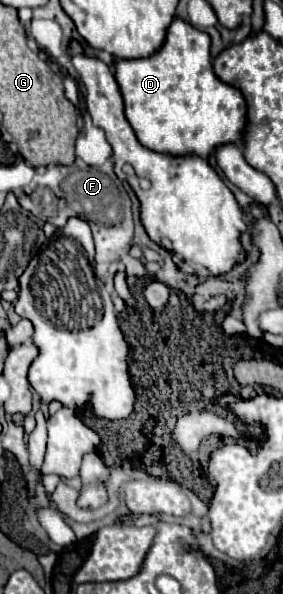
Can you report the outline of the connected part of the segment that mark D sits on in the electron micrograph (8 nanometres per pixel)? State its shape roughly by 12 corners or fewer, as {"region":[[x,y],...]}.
{"region":[[175,18],[157,54],[117,60],[145,148],[243,146],[247,104],[205,32]]}

